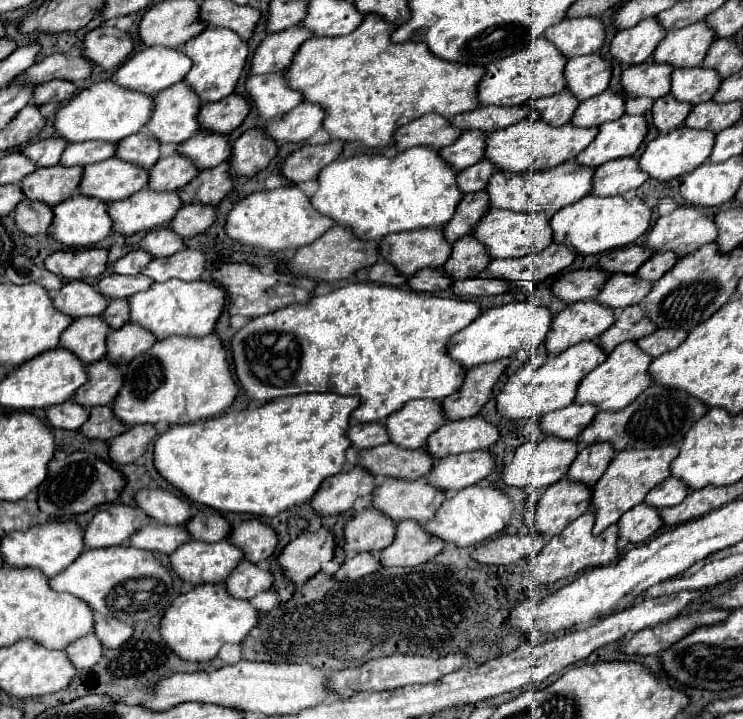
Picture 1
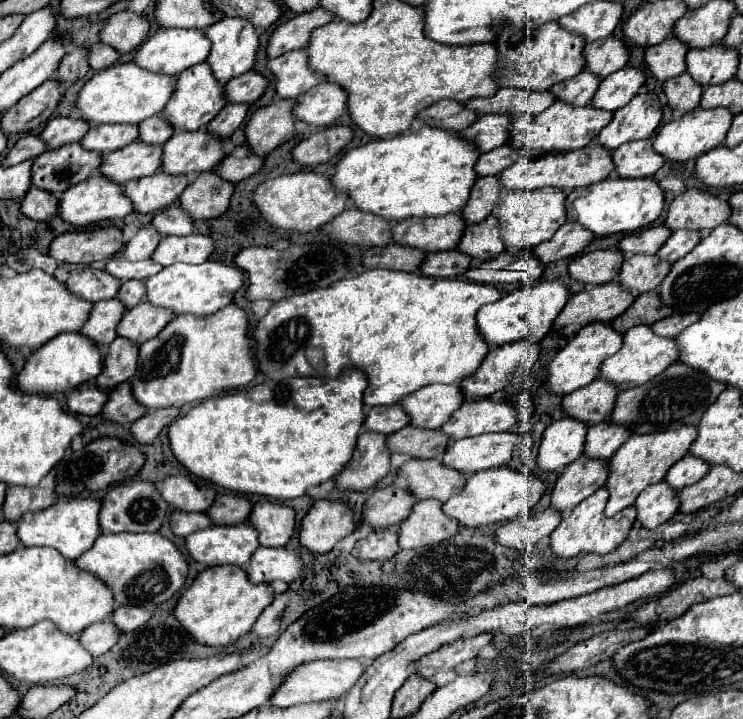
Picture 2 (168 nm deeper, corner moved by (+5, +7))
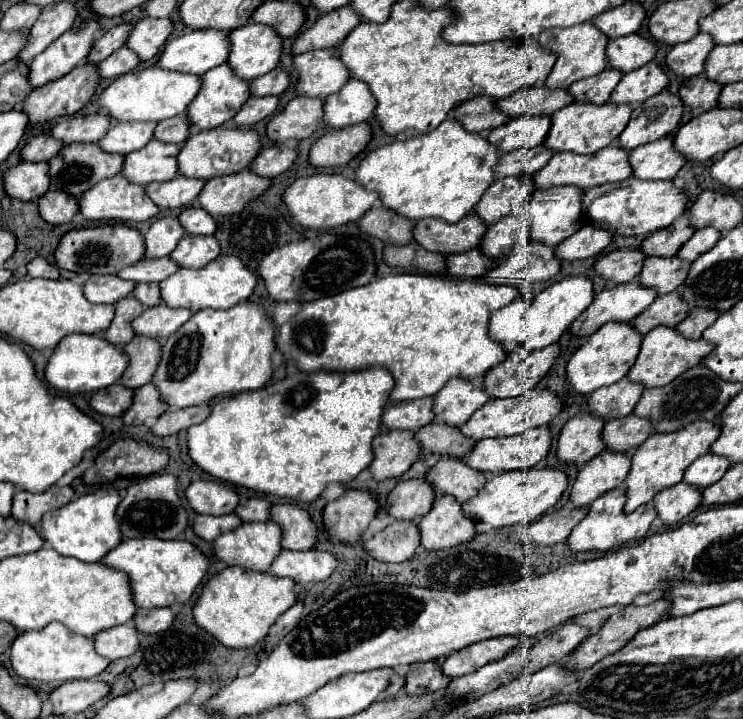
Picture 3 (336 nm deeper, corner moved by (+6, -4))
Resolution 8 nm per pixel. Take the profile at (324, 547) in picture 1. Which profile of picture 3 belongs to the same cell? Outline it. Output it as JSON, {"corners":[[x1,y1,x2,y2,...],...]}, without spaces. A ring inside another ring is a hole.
{"corners":[[348,489,342,497,328,503,324,509,324,525,332,541,354,543,376,517,376,493,362,489]]}

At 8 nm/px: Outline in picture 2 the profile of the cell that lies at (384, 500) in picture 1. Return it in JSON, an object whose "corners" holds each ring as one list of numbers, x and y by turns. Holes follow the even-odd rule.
{"corners":[[409,460,397,470,397,480,415,500,433,498,439,502,457,494,465,484,463,474,445,468,439,460]]}

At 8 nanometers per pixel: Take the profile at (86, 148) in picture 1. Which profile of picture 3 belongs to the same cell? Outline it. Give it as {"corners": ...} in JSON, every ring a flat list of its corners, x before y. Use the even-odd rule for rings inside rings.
{"corners":[[114,123,98,145,108,153,128,155,152,141,154,129,156,123]]}

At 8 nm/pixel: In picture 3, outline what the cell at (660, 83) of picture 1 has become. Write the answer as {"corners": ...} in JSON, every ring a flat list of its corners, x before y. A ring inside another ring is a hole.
{"corners":[[698,33,688,43,674,45,666,57,666,63,676,75,694,77,704,71,704,63,714,47,716,43,708,33]]}

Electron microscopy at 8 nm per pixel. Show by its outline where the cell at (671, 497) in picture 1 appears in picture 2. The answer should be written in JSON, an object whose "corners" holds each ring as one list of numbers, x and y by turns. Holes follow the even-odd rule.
{"corners":[[687,454,669,468,663,482,667,482,673,490,681,490,681,488,691,486,693,482,701,480,707,472,709,472,709,468,705,468,705,464,701,464,701,460,693,460,693,456]]}

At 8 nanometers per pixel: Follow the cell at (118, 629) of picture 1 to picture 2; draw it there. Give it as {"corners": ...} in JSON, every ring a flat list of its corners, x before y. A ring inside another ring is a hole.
{"corners":[[121,606,113,612,111,620,117,626,119,632,133,632,137,628,141,628,141,624,145,624,149,620,151,612,137,608,137,606]]}

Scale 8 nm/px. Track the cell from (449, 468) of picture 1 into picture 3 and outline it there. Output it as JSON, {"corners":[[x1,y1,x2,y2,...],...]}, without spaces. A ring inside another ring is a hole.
{"corners":[[538,427,538,429,530,429,524,431,522,435,516,437,490,437,490,439,482,439,476,443,474,451,468,453,466,463,478,471,484,473,500,473,500,471,514,471,514,469,530,469,536,463,540,463,548,451,552,447,552,433,548,427]]}

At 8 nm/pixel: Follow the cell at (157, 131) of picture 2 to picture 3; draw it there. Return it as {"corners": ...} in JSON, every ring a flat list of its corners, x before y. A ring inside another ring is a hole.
{"corners":[[178,115,174,119,164,119,158,123,156,131,154,131,154,137,160,139,160,141,166,141,166,143,184,143,190,135,190,121,186,115]]}

